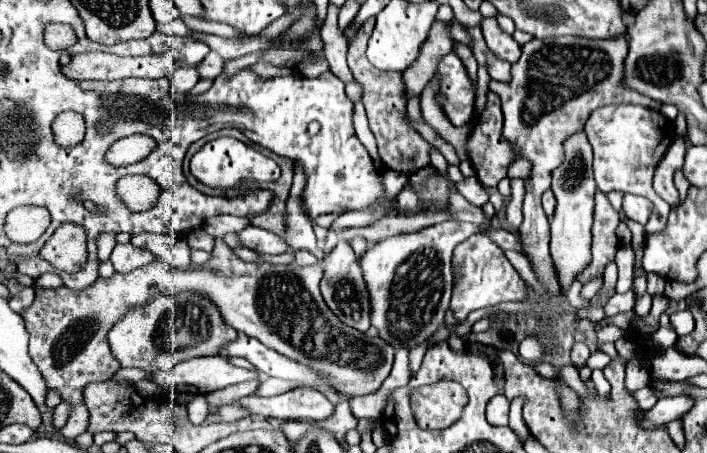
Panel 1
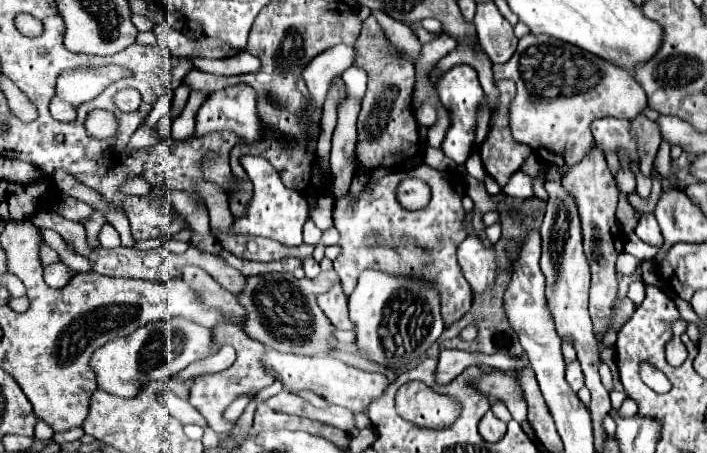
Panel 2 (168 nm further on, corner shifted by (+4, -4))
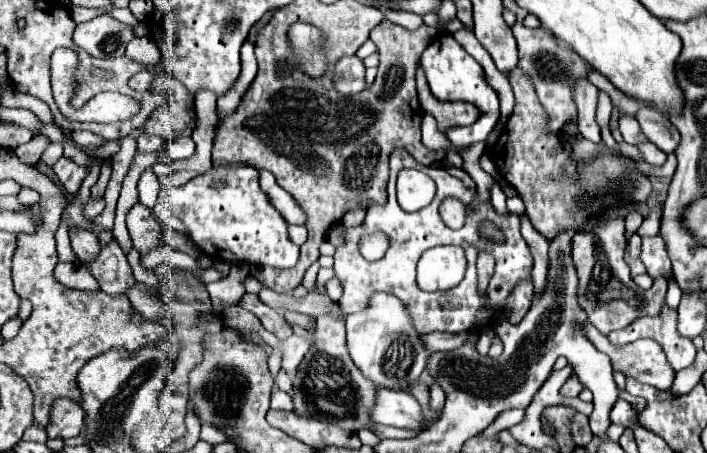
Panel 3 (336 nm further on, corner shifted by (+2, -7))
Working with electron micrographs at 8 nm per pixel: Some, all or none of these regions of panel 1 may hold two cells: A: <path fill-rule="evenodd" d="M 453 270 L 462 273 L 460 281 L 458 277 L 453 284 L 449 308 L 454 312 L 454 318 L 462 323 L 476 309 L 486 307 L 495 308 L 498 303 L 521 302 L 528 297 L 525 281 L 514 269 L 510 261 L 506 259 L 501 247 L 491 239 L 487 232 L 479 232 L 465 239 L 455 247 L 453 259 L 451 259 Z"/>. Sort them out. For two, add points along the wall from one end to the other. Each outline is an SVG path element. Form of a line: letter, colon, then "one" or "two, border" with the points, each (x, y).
A: one

